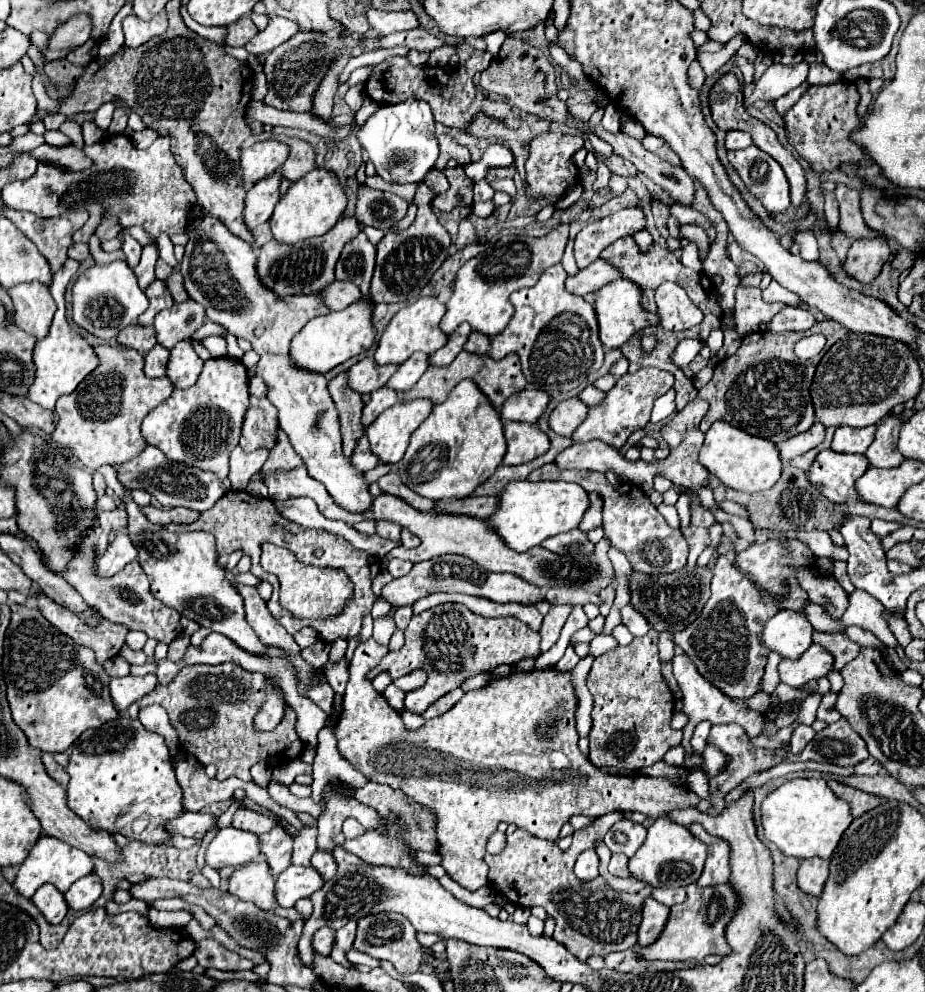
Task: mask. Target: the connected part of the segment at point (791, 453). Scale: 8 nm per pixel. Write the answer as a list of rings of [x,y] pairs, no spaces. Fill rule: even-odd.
[[[815,422],[807,432],[793,436],[785,442],[779,442],[777,448],[779,448],[779,454],[783,460],[791,460],[791,458],[801,456],[801,454],[809,452],[811,448],[819,446],[823,440],[825,440],[825,426],[821,422]]]

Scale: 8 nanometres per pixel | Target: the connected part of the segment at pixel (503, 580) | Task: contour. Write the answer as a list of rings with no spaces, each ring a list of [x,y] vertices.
[[[445,554],[441,558],[431,558],[419,564],[413,564],[413,570],[401,578],[391,580],[381,596],[387,598],[395,606],[411,606],[417,598],[429,594],[429,592],[463,592],[463,594],[473,594],[473,596],[483,596],[491,598],[495,602],[519,602],[519,604],[533,604],[543,598],[543,592],[525,582],[523,578],[517,578],[515,574],[493,574],[487,570],[481,570],[473,560],[457,554]]]

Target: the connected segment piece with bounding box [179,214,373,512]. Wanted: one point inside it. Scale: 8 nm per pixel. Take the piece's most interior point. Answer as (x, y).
(219, 270)

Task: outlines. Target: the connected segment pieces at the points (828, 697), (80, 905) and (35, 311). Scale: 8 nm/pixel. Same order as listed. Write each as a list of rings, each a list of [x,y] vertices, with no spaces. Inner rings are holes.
[[[827,692],[827,694],[823,694],[819,710],[817,710],[817,720],[823,720],[823,722],[831,724],[831,722],[837,722],[841,718],[839,710],[835,708],[837,696],[839,696],[839,692]]]
[[[87,874],[85,878],[79,878],[67,892],[65,900],[69,908],[73,910],[87,910],[103,892],[101,878],[97,874]]]
[[[25,282],[7,290],[15,308],[15,322],[21,330],[33,334],[37,340],[45,338],[55,314],[55,300],[49,286],[41,282]]]

